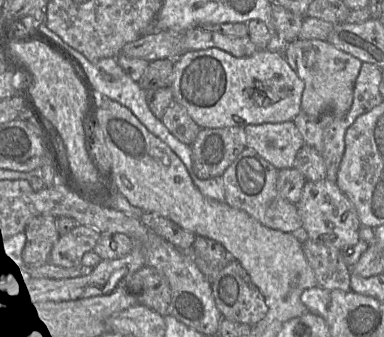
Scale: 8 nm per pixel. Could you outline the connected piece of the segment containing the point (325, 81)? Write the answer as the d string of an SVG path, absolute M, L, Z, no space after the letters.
M297 38L287 44L295 50L297 74L305 84L301 99L302 112L311 118L319 118L326 113L346 114L353 103L354 86L363 62L326 40Z

